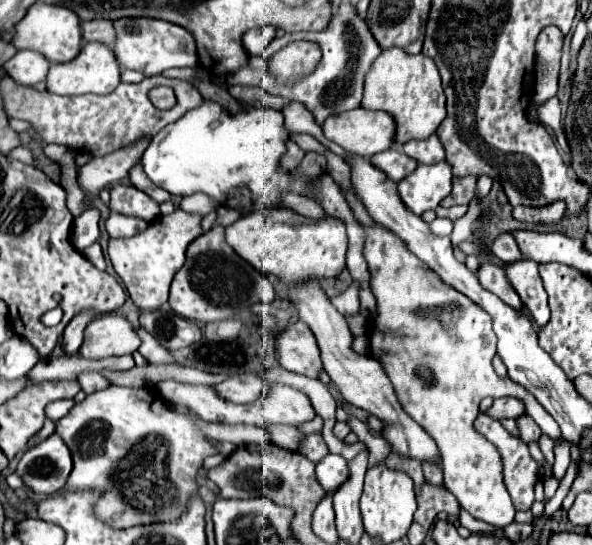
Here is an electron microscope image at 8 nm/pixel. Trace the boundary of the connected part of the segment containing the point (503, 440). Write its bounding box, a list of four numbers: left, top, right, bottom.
[475,415,539,511]

